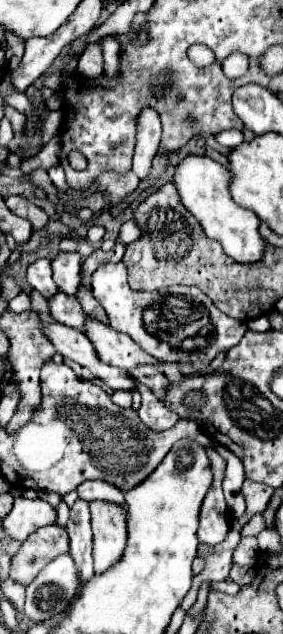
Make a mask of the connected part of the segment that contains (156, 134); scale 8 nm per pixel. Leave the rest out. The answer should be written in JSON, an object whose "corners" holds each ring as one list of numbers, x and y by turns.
{"corners":[[145,107,145,111,141,111,137,119,137,143,133,155,133,171,137,173,139,179,147,177,159,141,161,141,161,117,151,107]]}

